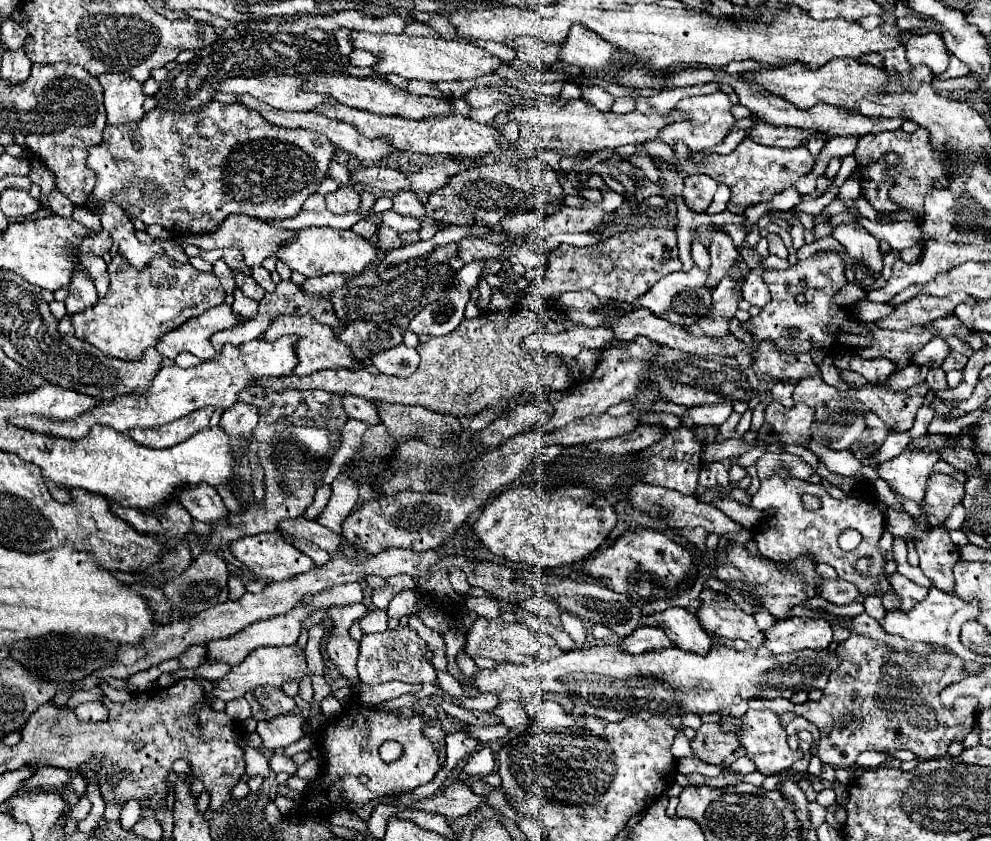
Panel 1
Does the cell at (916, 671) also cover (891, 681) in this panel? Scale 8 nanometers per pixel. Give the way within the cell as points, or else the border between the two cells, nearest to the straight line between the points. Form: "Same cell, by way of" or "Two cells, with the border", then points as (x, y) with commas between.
Same cell, by way of (904, 679)

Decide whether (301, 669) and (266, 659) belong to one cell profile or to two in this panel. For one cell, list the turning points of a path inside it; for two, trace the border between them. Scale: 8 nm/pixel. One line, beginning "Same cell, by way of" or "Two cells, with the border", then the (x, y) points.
Same cell, by way of (284, 658)

